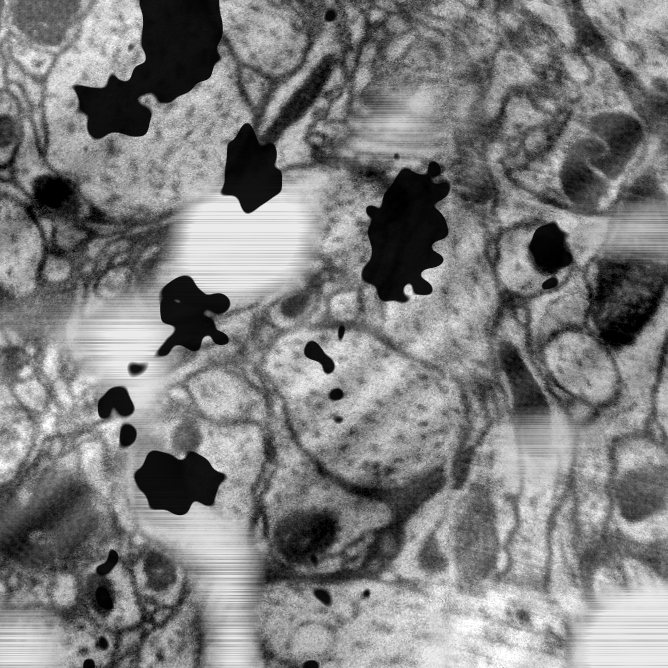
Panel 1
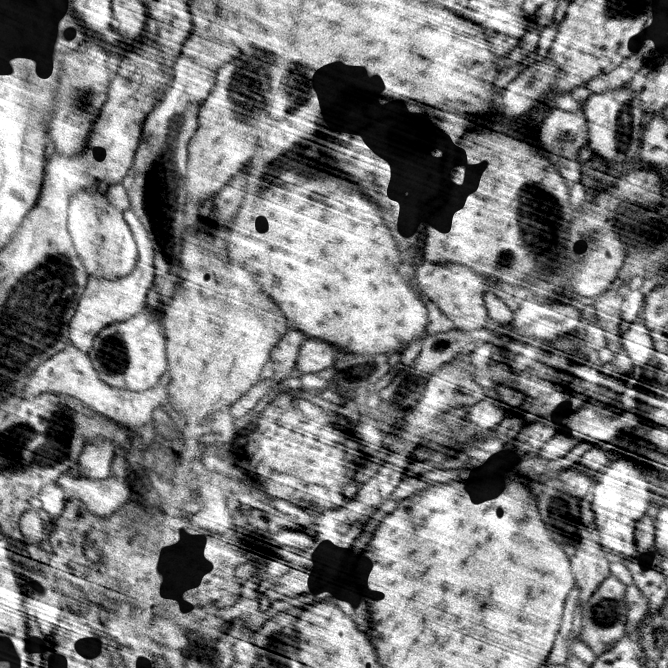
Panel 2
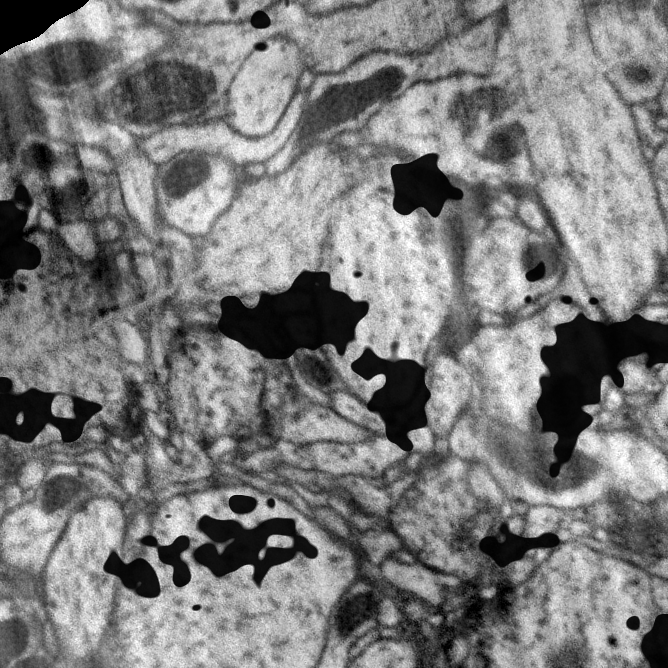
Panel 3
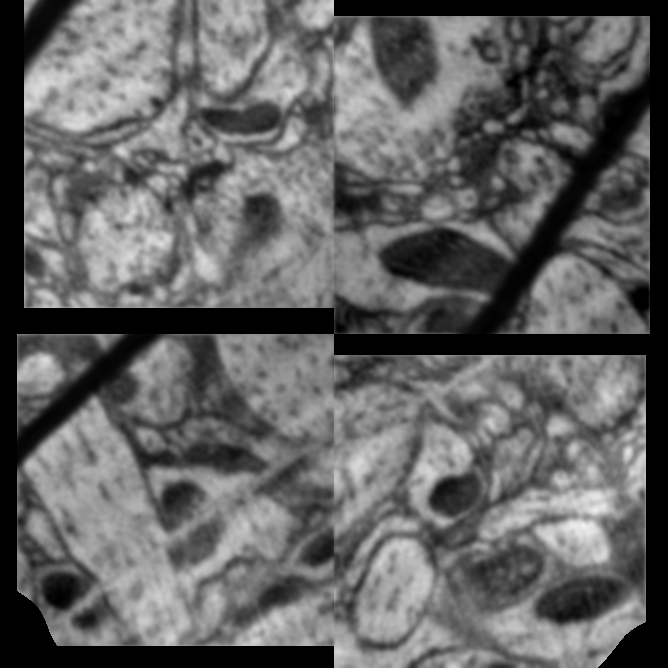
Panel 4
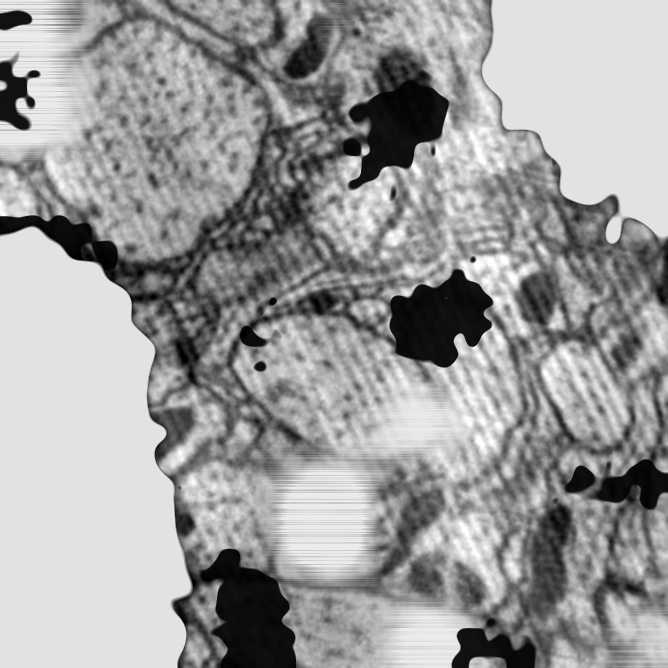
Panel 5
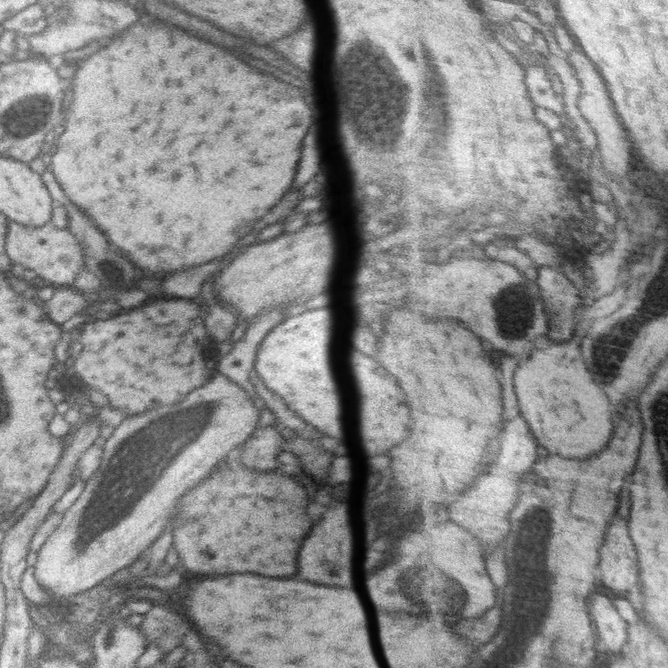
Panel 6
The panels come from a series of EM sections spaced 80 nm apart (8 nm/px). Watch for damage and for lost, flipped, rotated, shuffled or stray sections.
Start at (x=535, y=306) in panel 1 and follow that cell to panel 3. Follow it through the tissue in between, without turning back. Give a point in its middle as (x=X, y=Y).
(x=214, y=136)

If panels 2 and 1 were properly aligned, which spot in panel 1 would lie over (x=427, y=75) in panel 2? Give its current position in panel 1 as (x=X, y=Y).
(x=306, y=608)

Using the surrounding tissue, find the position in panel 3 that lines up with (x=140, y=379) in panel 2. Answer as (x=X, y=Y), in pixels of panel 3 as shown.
(x=174, y=215)

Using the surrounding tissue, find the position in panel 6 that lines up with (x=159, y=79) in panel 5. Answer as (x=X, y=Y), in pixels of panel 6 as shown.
(x=171, y=77)

